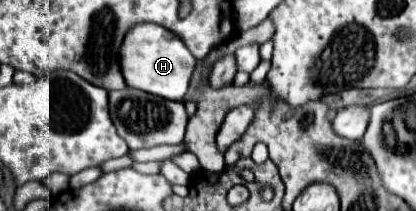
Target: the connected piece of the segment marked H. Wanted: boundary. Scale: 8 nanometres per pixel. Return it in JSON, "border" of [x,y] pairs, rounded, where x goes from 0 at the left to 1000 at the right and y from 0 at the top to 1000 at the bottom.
{"border":[[[375,109],[327,118],[322,137],[313,137],[313,156],[303,166],[288,223],[288,308],[308,412],[322,412],[394,469],[413,469],[413,479],[442,479],[457,422],[471,299],[476,299],[471,270],[452,251],[452,223],[442,213],[442,194],[433,194],[433,175],[423,175],[413,147]]]}

